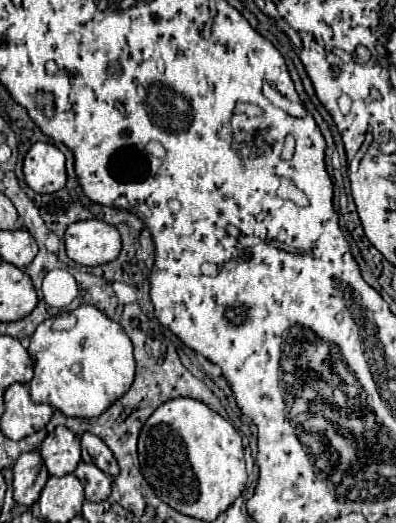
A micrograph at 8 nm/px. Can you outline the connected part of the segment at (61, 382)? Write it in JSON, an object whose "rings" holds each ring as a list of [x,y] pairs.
{"rings":[[[81,305],[73,315],[77,323],[71,331],[51,331],[53,319],[35,329],[29,345],[35,377],[29,383],[29,393],[35,403],[49,403],[67,417],[91,419],[105,413],[131,387],[135,375],[133,345],[121,325],[97,307]]]}

